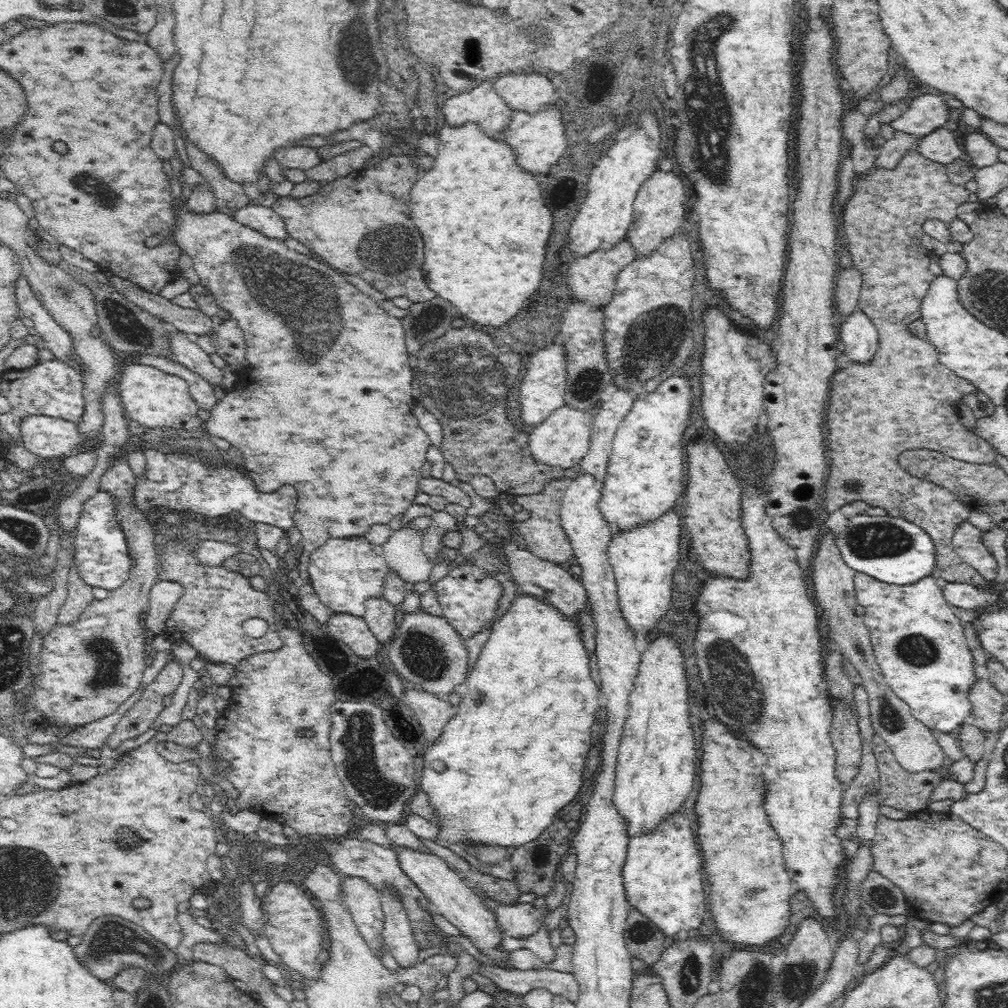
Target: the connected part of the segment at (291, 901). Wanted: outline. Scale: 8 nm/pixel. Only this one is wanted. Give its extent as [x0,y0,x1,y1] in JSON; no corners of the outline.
[261,882,324,980]

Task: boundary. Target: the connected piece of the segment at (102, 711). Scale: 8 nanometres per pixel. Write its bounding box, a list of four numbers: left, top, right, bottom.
[25,456,158,728]

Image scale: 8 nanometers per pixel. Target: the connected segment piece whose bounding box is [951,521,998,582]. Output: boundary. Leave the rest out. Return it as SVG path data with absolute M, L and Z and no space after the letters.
M968 521L960 523L952 533L951 545L959 558L971 569L977 570L986 580L994 582L997 562L984 545L982 534Z

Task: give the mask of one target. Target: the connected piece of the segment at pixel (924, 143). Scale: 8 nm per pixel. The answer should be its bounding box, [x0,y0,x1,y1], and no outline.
[914,127,965,165]

